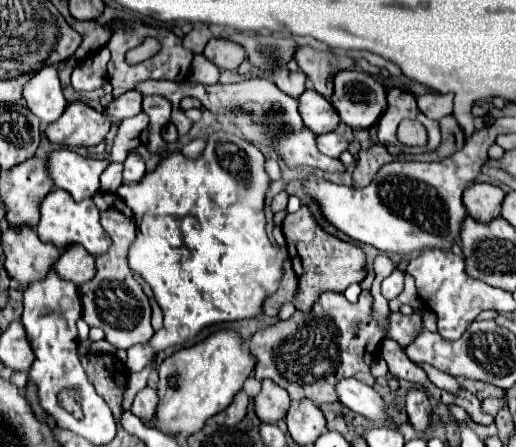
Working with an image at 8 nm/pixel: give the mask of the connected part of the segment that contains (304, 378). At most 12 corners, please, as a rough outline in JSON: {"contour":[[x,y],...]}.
{"contour":[[324,291],[250,339],[256,379],[336,403],[376,379],[372,295]]}

